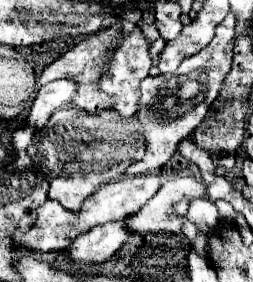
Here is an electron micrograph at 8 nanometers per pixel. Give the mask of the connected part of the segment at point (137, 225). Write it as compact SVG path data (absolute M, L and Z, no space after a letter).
M188 176L164 182L160 192L152 200L148 200L144 208L126 216L132 234L146 236L146 234L158 234L160 230L166 230L168 222L174 220L174 216L168 216L168 208L172 208L174 202L180 200L182 196L186 198L206 196L206 186Z

